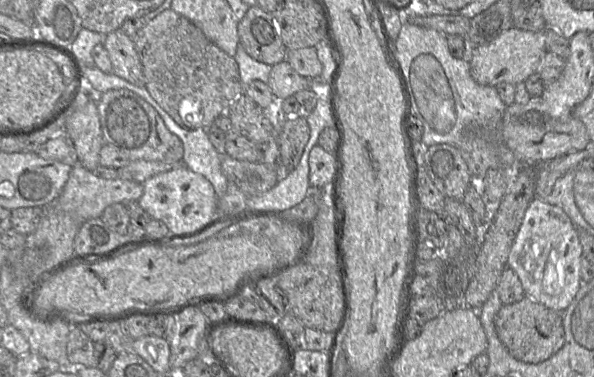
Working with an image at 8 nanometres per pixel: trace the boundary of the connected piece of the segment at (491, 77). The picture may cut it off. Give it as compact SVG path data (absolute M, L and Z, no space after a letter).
M512 26L487 45L471 46L470 74L483 86L496 87L501 82L516 85L536 72L540 59L546 52L543 31L529 32Z

